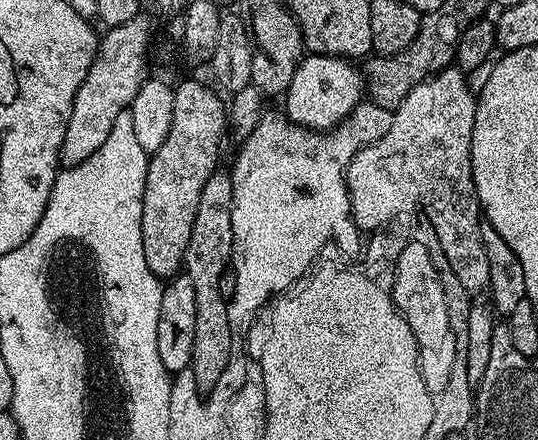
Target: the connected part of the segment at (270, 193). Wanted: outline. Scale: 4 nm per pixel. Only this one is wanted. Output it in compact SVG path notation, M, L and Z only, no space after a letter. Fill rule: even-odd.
M362 103L357 105L349 117L346 117L336 129L328 131L318 131L316 129L305 129L302 125L296 125L289 120L288 116L281 117L262 116L261 121L241 142L241 150L237 153L237 162L231 168L233 178L233 206L231 207L231 231L233 232L233 256L231 258L231 269L285 269L285 281L293 285L302 277L308 269L313 268L313 262L318 253L322 252L325 244L334 240L336 230L342 228L342 218L348 218L345 213L345 198L348 196L348 187L346 185L346 169L352 162L355 154L367 145L375 144L387 131L391 131L391 119L393 110L387 107L379 107L372 103Z

